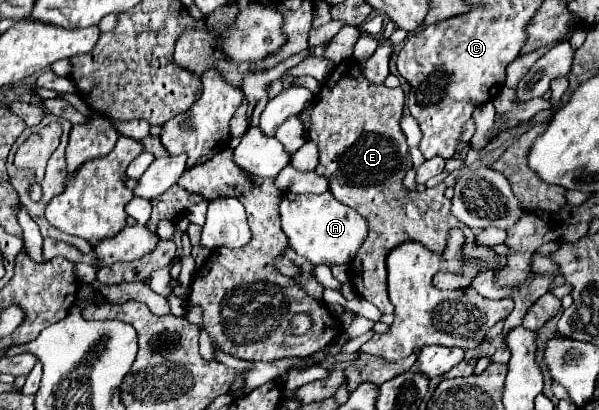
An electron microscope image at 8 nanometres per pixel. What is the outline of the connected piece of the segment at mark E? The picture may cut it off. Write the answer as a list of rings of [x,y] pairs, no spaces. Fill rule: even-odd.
[[[346,59],[334,67],[334,75],[300,113],[306,139],[314,141],[320,149],[316,173],[328,177],[330,185],[334,179],[346,183],[346,189],[350,189],[350,207],[368,221],[368,237],[350,263],[350,283],[356,295],[376,305],[380,313],[394,311],[386,291],[386,257],[400,243],[418,241],[430,251],[442,253],[446,233],[452,227],[460,227],[464,231],[462,253],[478,253],[478,259],[488,267],[498,265],[498,255],[490,247],[474,245],[474,233],[450,213],[450,200],[444,194],[447,186],[443,182],[423,192],[404,193],[402,179],[412,167],[406,137],[398,125],[404,104],[402,87],[388,89],[384,85],[372,85],[362,75],[358,61]]]

